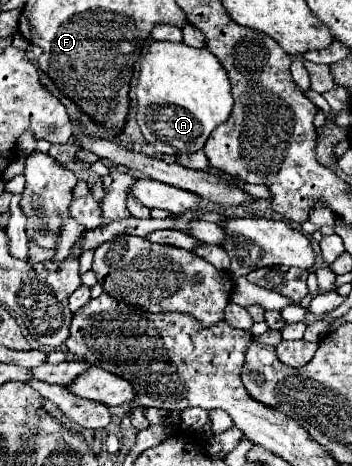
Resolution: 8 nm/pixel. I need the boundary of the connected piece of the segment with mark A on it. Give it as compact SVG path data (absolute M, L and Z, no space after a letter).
M153 41L149 45L135 97L135 117L145 141L167 155L201 151L211 131L227 121L233 107L231 85L219 59L209 49L197 49L183 41Z

